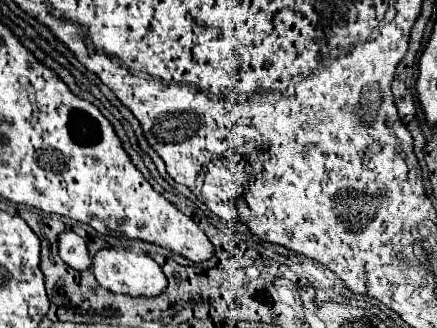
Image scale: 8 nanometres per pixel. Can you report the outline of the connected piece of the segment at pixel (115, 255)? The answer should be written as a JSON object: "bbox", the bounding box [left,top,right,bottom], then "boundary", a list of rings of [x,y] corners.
{"bbox":[93,247,167,295],"boundary":[[[105,247],[99,249],[93,257],[93,273],[101,287],[123,293],[123,295],[159,295],[167,287],[167,279],[161,271],[161,267],[147,255],[147,253],[135,253],[125,247]]]}

